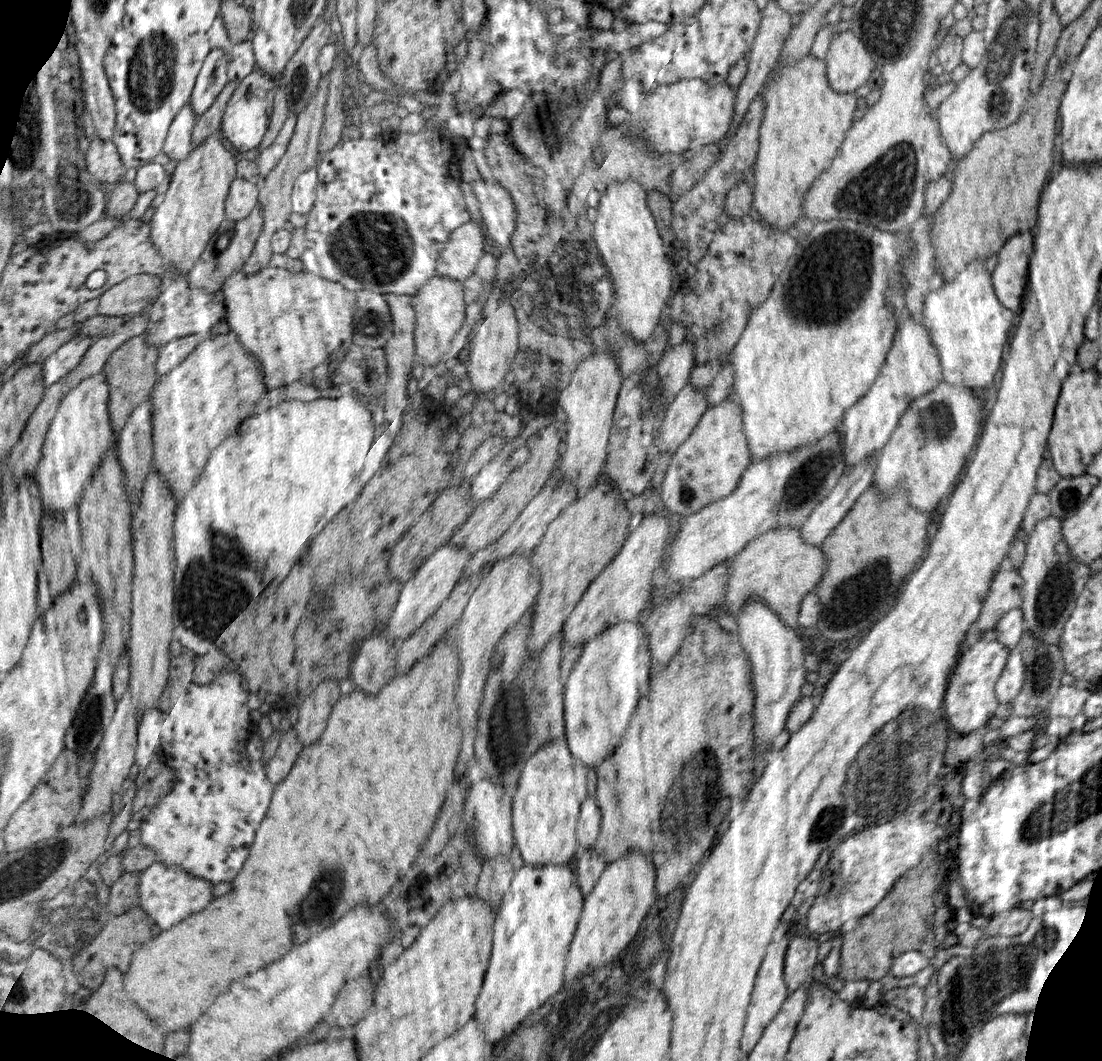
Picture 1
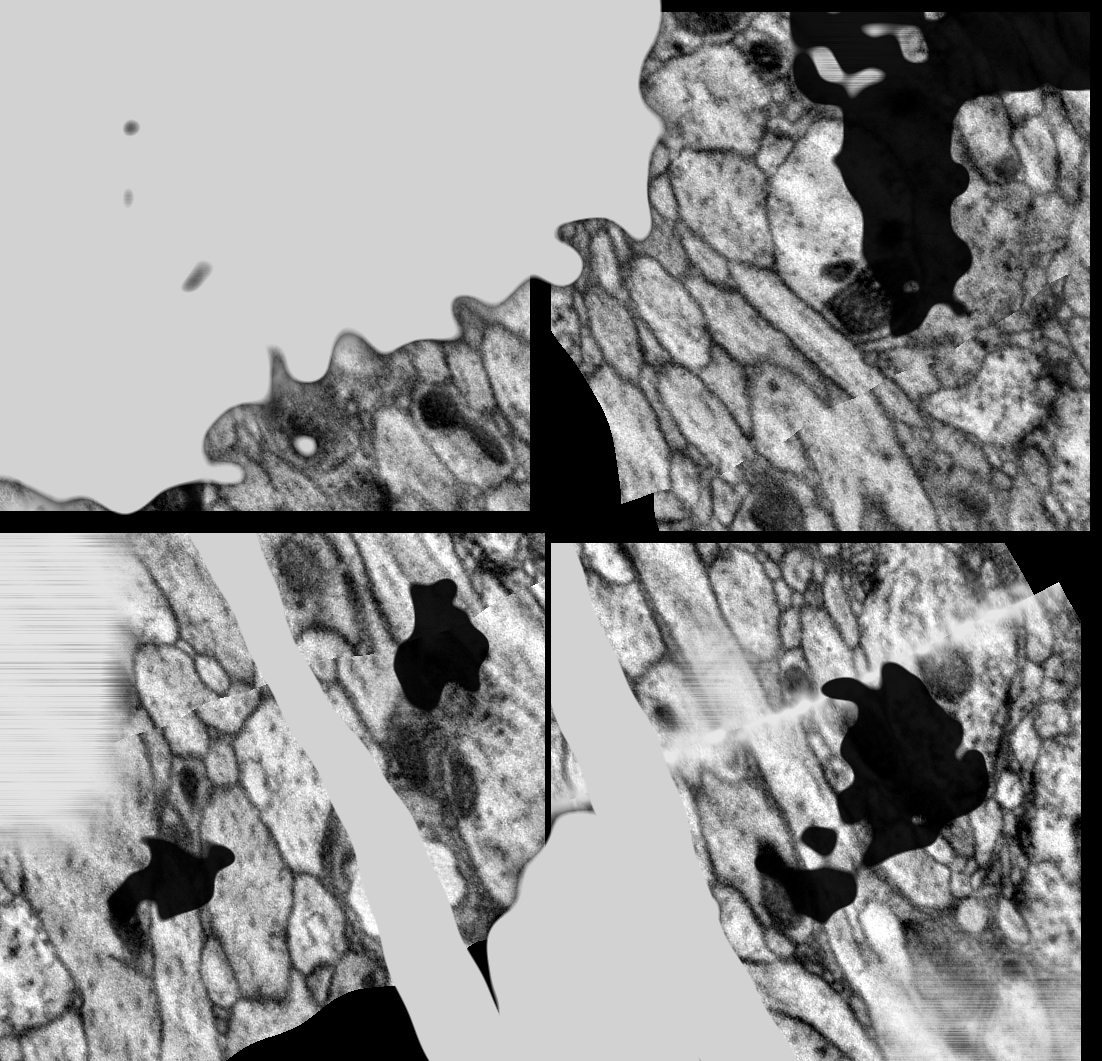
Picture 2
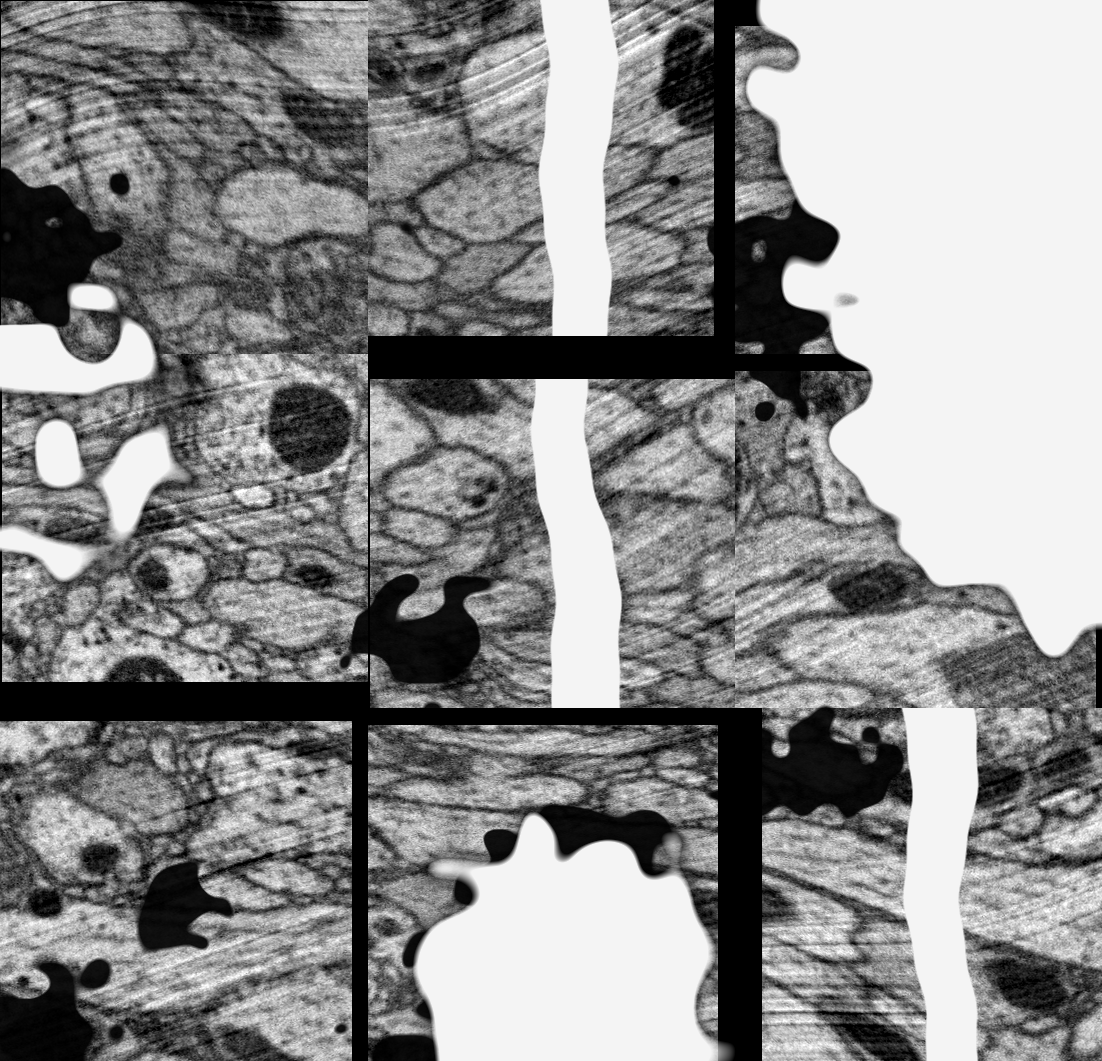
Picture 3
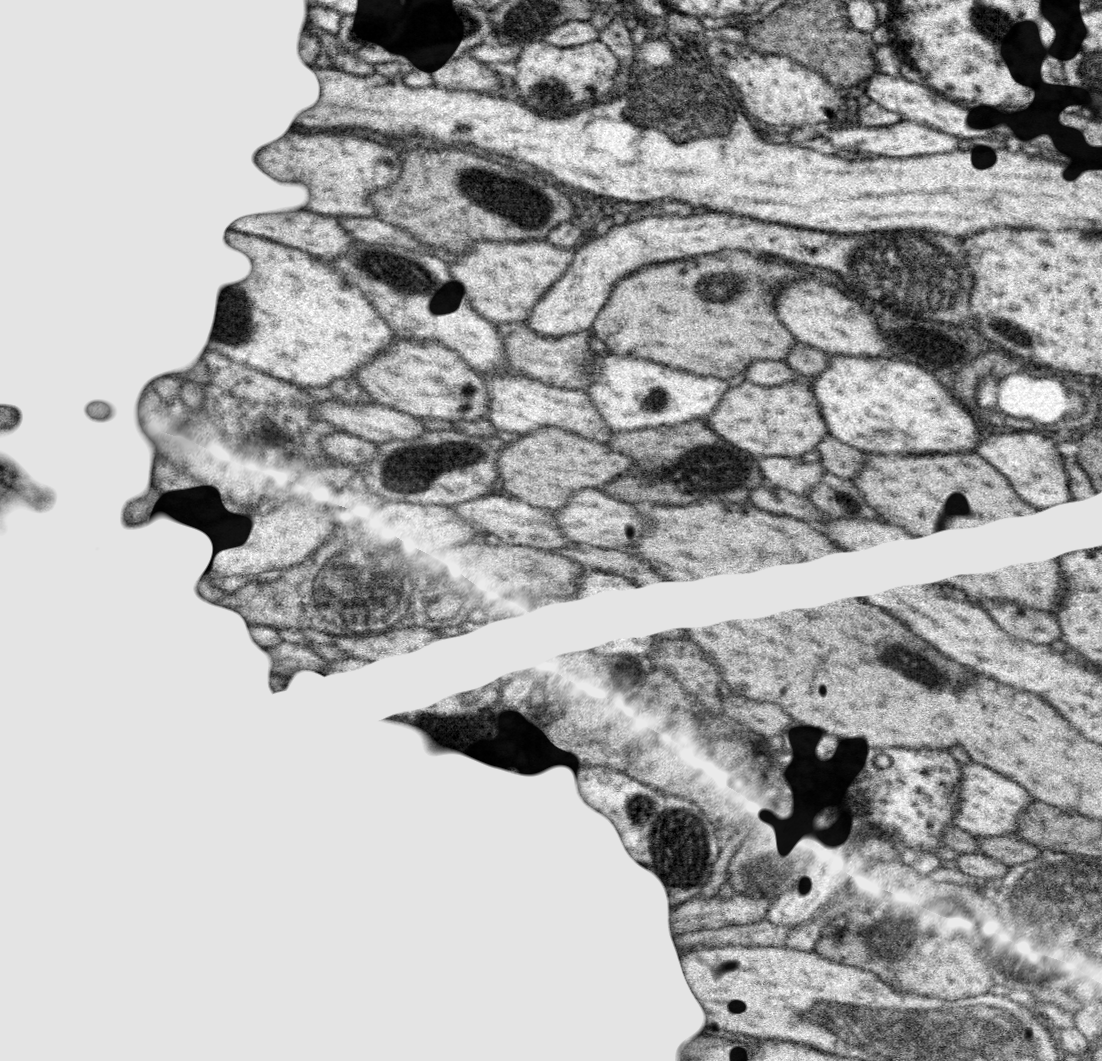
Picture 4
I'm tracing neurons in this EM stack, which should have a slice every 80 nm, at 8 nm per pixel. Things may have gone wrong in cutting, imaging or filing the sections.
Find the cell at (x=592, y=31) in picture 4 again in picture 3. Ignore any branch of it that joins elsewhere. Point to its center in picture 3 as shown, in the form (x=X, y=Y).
(x=1074, y=801)

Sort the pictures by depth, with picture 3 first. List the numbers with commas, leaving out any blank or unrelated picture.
3, 1, 2, 4

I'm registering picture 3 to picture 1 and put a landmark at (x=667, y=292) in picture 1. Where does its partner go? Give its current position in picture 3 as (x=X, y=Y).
(x=292, y=168)

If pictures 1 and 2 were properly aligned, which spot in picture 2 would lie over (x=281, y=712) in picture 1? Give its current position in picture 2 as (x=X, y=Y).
(x=1056, y=322)

